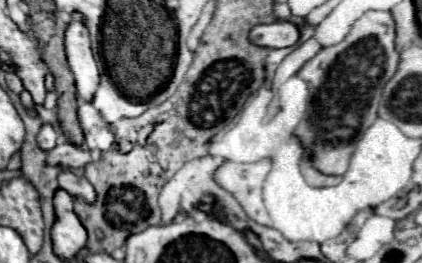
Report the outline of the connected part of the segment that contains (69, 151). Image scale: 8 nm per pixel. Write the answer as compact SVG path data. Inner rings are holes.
M66 140L52 148L52 152L48 154L48 162L54 166L62 166L62 168L82 168L94 162L94 156L84 146L78 146Z

